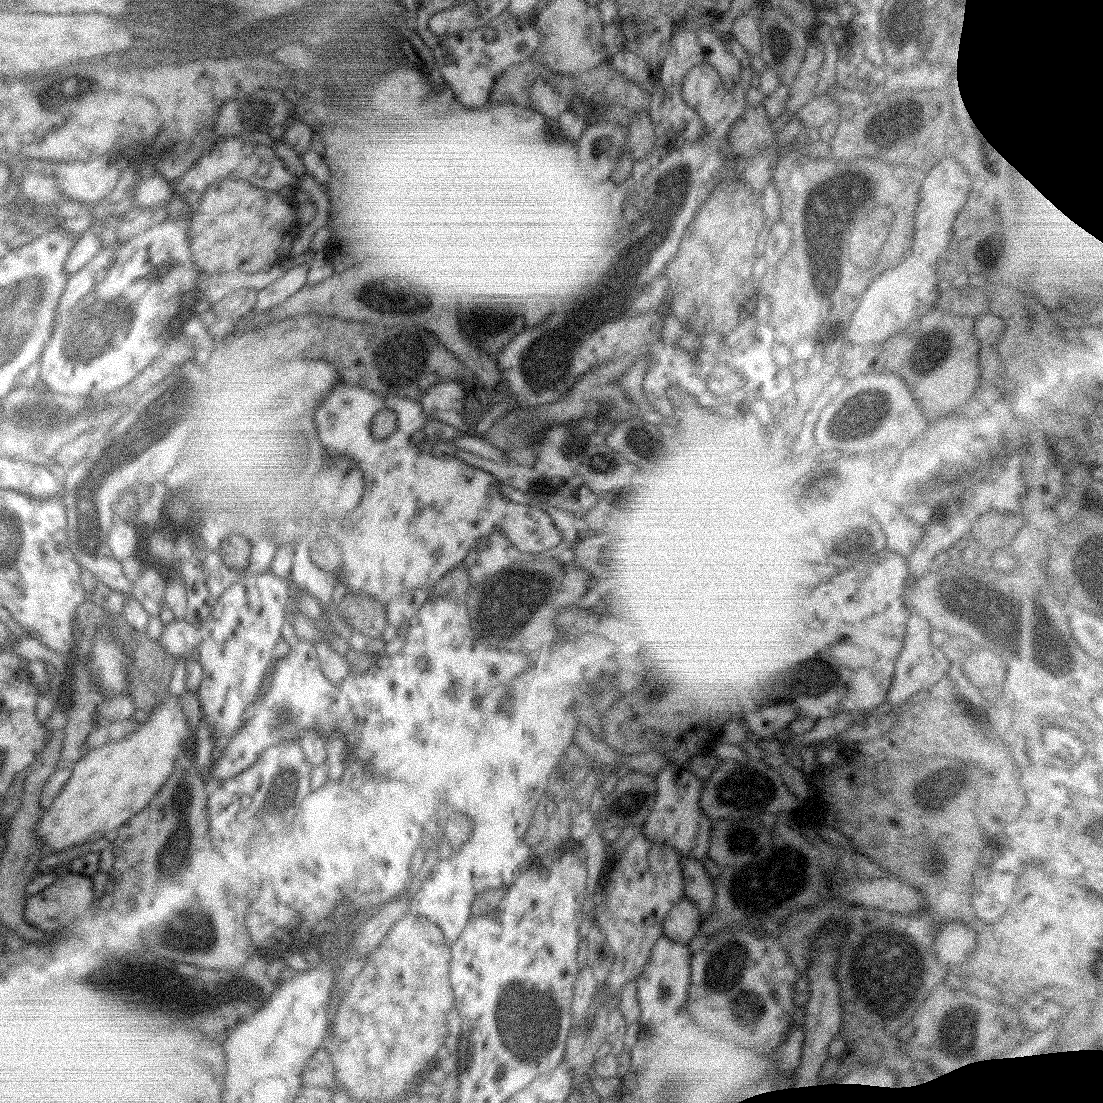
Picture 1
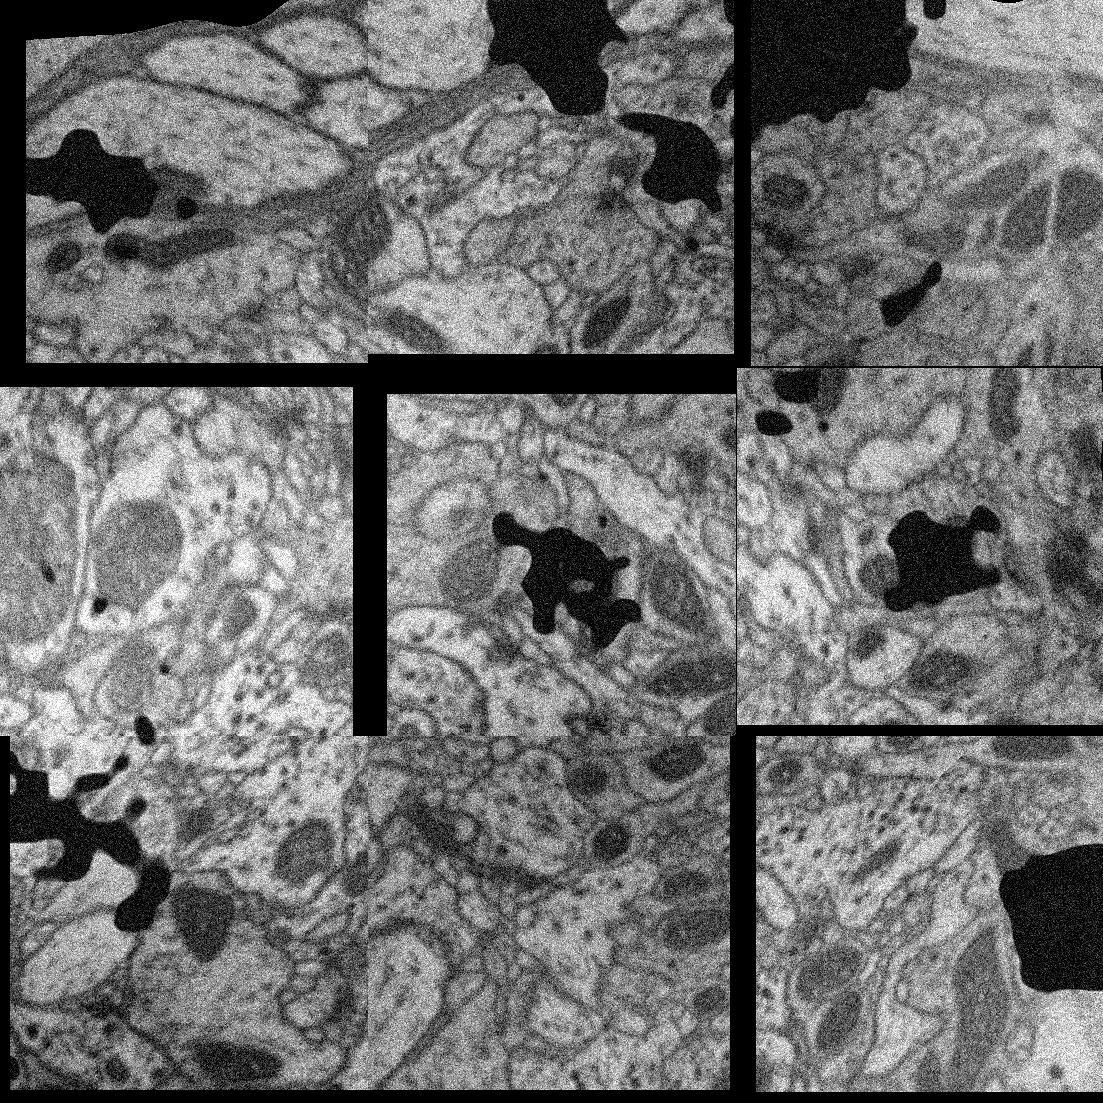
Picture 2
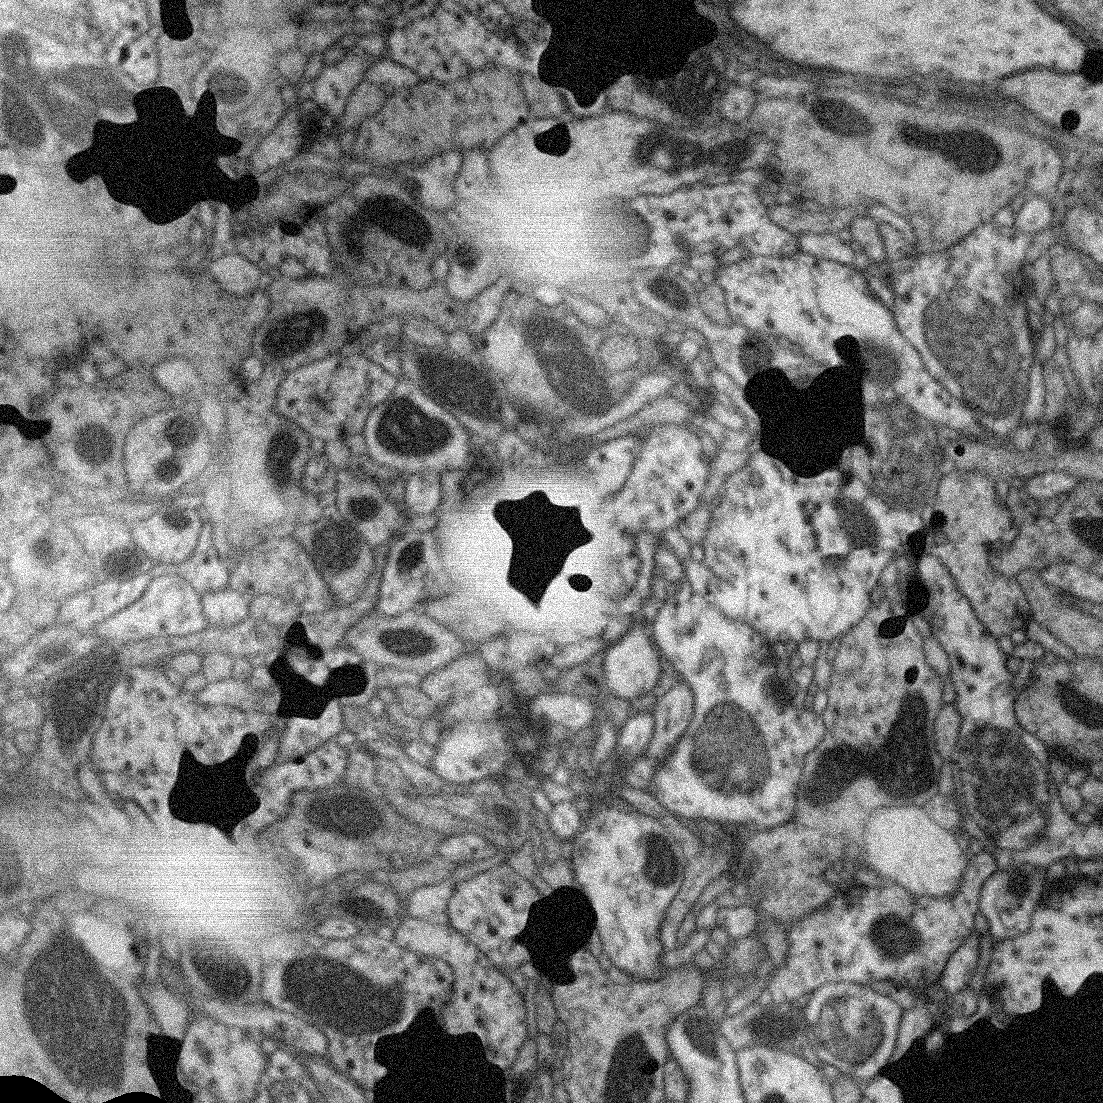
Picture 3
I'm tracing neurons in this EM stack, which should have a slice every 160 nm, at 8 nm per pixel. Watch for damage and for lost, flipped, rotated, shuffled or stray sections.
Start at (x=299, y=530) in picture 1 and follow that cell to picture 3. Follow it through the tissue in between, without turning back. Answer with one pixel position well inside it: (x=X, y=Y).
(x=817, y=548)

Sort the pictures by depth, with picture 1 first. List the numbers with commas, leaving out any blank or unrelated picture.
1, 2, 3

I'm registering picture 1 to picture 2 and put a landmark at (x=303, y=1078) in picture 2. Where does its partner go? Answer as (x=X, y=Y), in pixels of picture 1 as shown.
(x=252, y=977)

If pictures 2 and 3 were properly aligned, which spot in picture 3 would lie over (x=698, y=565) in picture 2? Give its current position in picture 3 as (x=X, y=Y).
(x=372, y=415)

